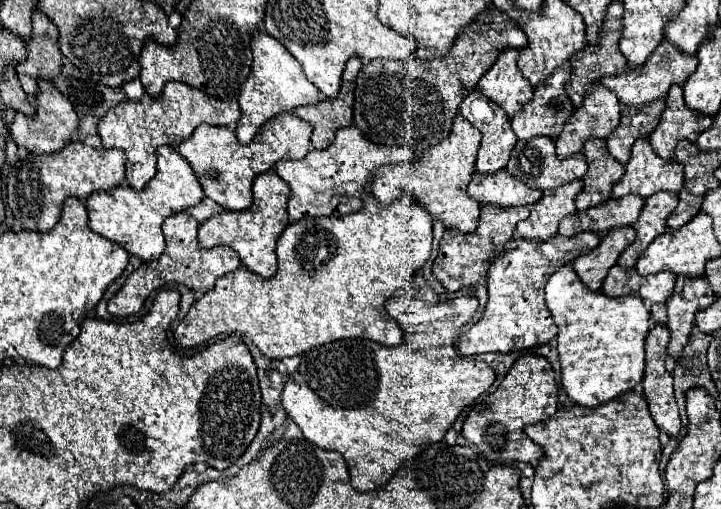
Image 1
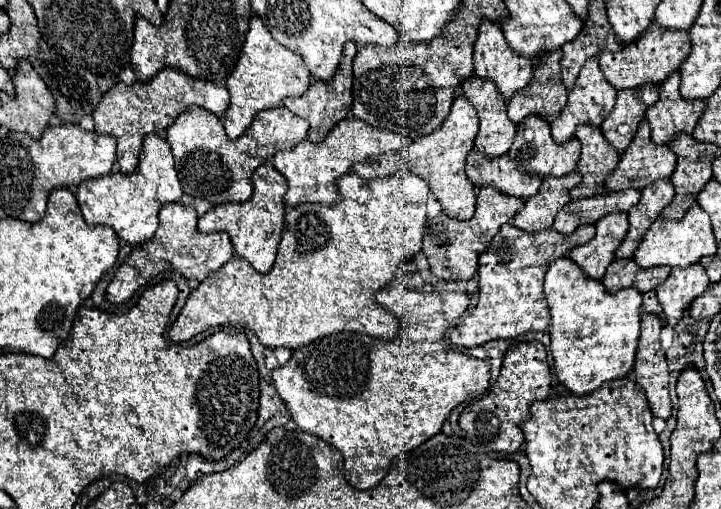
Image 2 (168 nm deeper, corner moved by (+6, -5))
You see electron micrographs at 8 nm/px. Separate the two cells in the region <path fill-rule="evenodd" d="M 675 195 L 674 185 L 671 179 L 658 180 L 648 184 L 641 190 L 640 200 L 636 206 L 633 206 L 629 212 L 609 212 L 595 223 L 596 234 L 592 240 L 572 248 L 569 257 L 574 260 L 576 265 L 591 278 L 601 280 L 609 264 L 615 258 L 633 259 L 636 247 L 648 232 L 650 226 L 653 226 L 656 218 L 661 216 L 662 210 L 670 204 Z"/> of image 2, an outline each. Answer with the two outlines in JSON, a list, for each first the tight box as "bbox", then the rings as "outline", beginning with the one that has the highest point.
[{"bbox":[615,179,675,259],"outline":[[[671,179],[658,180],[641,190],[638,204],[627,212],[628,233],[616,249],[615,258],[633,259],[640,240],[648,232],[650,226],[653,226],[656,218],[661,216],[662,210],[670,204],[674,195],[675,189]]]},{"bbox":[569,212,628,280],"outline":[[[609,212],[595,223],[596,234],[592,240],[572,248],[569,257],[591,278],[601,280],[616,249],[628,233],[627,212]]]}]

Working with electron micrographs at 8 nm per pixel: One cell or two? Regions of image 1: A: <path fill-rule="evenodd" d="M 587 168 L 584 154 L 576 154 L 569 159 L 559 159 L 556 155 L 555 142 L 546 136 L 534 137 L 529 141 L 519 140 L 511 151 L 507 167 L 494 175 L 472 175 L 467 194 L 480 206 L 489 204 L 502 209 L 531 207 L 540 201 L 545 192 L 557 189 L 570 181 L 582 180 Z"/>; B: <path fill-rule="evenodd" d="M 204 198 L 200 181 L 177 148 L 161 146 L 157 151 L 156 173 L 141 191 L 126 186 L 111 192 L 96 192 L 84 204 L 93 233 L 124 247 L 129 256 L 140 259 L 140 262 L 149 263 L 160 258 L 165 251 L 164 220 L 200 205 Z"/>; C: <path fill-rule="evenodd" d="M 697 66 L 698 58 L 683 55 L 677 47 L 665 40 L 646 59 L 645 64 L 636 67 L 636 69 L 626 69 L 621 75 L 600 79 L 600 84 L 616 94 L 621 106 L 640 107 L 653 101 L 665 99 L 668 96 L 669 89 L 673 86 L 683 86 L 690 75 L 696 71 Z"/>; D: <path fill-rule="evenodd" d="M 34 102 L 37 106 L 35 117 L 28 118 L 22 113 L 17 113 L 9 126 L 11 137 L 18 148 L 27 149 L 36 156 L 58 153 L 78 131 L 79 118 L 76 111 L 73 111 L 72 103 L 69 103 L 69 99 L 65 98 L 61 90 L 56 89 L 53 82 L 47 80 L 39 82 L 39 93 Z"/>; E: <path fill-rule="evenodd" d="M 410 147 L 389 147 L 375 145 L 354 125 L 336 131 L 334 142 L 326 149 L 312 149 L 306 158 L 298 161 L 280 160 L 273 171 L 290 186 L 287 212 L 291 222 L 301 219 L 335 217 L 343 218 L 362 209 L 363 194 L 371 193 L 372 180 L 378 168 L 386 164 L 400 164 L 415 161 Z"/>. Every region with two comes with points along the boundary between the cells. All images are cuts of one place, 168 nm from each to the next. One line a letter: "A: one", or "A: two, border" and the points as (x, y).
A: two, border (506, 168), (512, 176), (530, 188), (543, 193)
B: one
C: one
D: one
E: one

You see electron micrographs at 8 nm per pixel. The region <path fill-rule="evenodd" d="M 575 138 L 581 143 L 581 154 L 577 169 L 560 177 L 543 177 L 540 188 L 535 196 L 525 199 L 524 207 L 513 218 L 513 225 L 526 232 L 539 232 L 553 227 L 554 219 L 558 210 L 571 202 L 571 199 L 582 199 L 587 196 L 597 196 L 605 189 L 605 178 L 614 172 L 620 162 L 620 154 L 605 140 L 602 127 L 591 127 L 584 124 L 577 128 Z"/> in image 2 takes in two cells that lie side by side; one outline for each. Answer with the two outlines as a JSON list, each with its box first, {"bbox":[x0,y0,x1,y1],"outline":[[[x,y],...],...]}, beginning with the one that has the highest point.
[{"bbox":[571,124,620,199],"outline":[[[584,124],[577,128],[575,138],[581,143],[577,169],[582,173],[582,181],[575,188],[571,188],[571,199],[602,194],[606,191],[605,178],[616,169],[620,154],[605,140],[602,127]]]},{"bbox":[513,169,582,232],"outline":[[[578,169],[560,177],[543,177],[535,196],[525,199],[524,207],[513,218],[513,225],[526,232],[539,232],[553,227],[558,210],[571,202],[570,190],[582,181]]]}]

